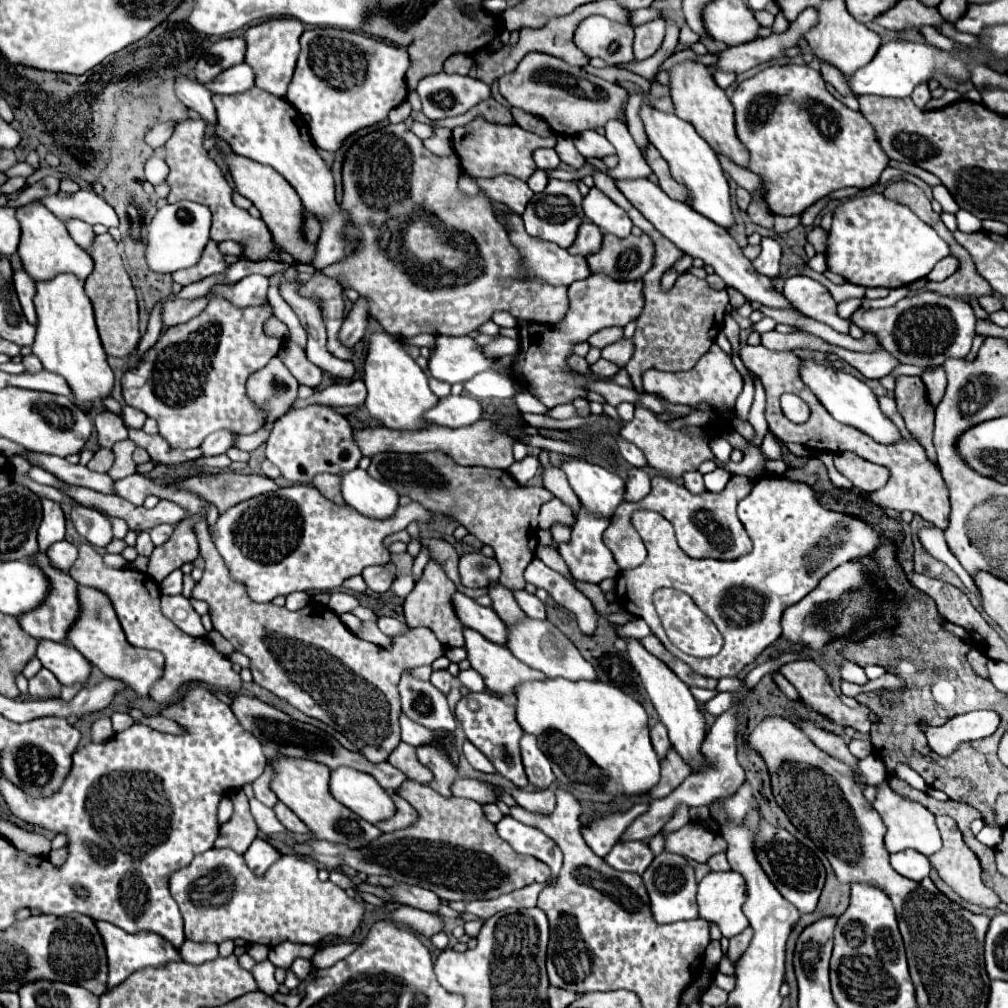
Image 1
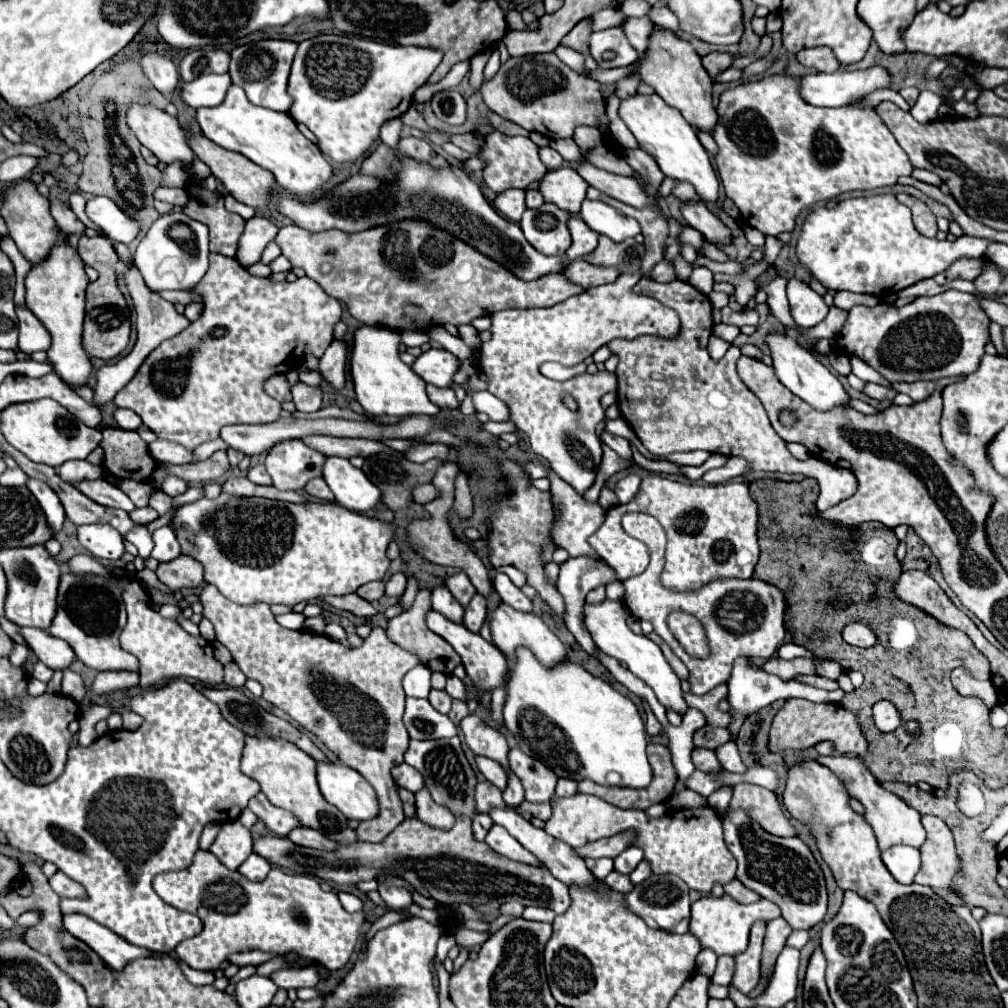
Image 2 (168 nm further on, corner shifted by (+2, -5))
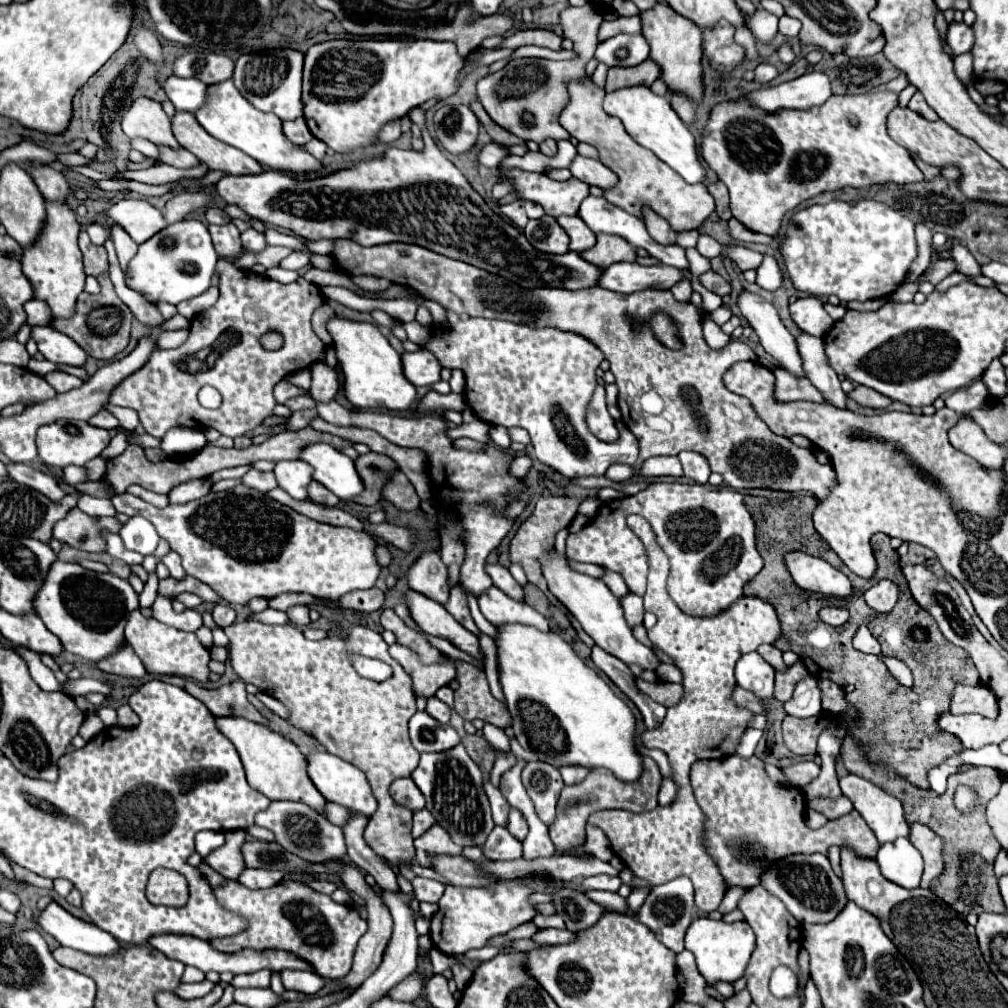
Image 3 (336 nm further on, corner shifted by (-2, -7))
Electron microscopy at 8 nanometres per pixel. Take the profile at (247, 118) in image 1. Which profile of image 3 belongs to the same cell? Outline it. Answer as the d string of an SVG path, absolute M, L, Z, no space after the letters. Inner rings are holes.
M226 80L222 84L214 84L214 88L210 88L210 98L208 102L196 112L196 120L200 122L200 126L214 136L220 142L226 142L238 150L242 150L244 154L252 156L254 160L258 160L260 164L264 164L270 170L278 170L278 172L286 172L286 174L312 174L312 172L320 172L322 164L318 158L314 158L304 146L294 144L292 140L286 138L286 134L282 132L282 120L278 120L278 116L274 114L264 114L260 110L256 110L232 84L232 80Z

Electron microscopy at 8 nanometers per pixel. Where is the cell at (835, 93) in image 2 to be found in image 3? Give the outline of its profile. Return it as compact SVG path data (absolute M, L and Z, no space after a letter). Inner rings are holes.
M814 70L778 86L754 90L748 96L752 104L760 106L766 112L776 112L780 108L810 110L822 106L832 96L832 86L824 72Z

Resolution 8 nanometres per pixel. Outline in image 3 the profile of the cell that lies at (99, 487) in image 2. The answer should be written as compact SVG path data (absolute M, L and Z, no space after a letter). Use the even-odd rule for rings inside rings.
M242 484L226 492L206 494L204 498L182 506L156 508L132 494L116 494L112 496L112 504L116 512L148 518L156 526L160 538L168 540L170 548L180 554L182 568L186 570L186 574L208 584L210 588L214 588L214 592L220 592L220 598L228 604L244 606L256 596L274 598L286 592L308 592L320 598L338 600L348 592L372 588L382 570L376 558L376 540L364 530L314 522L294 512L292 508L282 506L280 502L260 494L258 490L246 488Z

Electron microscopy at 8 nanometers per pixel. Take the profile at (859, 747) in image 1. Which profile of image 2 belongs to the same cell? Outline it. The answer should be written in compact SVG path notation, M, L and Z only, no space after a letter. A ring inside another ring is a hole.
M818 756L816 762L826 764L842 780L850 798L856 798L864 806L864 818L872 826L872 830L878 838L880 850L886 850L894 844L908 844L908 846L914 846L914 848L922 846L922 840L926 840L926 832L920 824L920 812L916 812L914 808L904 804L896 794L884 790L878 784L878 780L870 772L866 772L866 766L862 766L862 758L858 758L858 756L854 756L854 758L848 758L848 756Z

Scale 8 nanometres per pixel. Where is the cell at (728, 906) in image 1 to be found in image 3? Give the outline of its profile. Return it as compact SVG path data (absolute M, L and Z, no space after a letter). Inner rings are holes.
M696 918L688 932L686 932L686 950L690 950L696 956L696 964L700 974L706 978L708 984L716 980L726 980L726 982L736 982L742 978L748 960L752 956L752 950L756 946L754 932L746 920L740 922L724 922L724 920L712 920L712 918Z

